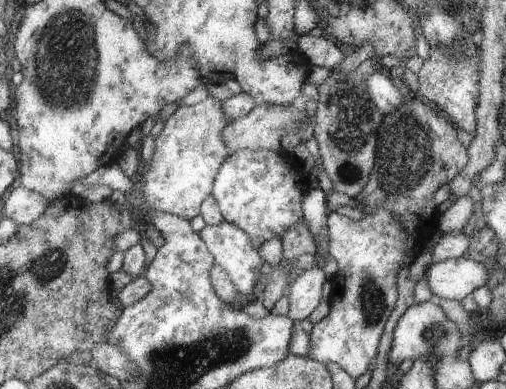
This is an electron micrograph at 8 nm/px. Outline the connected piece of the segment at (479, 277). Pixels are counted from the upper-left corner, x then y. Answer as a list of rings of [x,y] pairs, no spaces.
[[[464,256],[446,259],[446,261],[440,261],[436,265],[428,265],[422,275],[423,278],[426,279],[426,285],[430,288],[434,298],[440,296],[452,301],[461,301],[464,297],[468,297],[472,291],[484,287],[488,283],[488,279],[490,279],[490,273],[488,273],[486,265]]]

